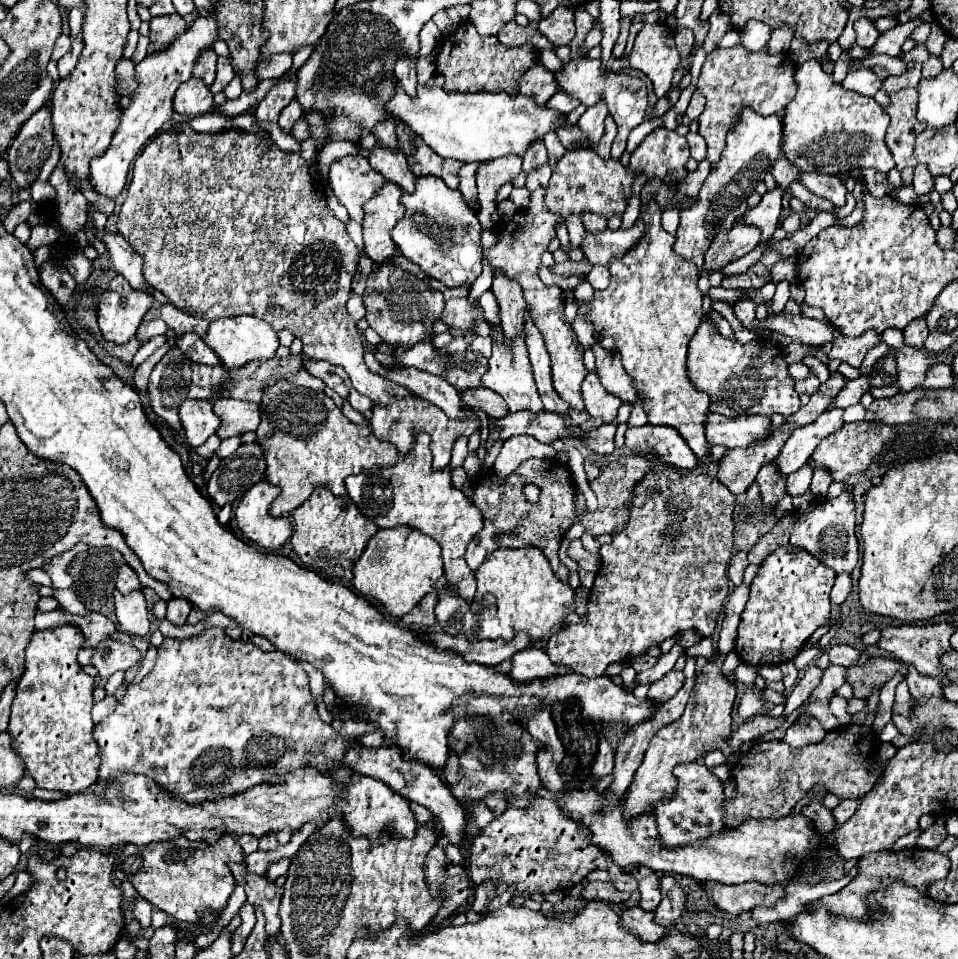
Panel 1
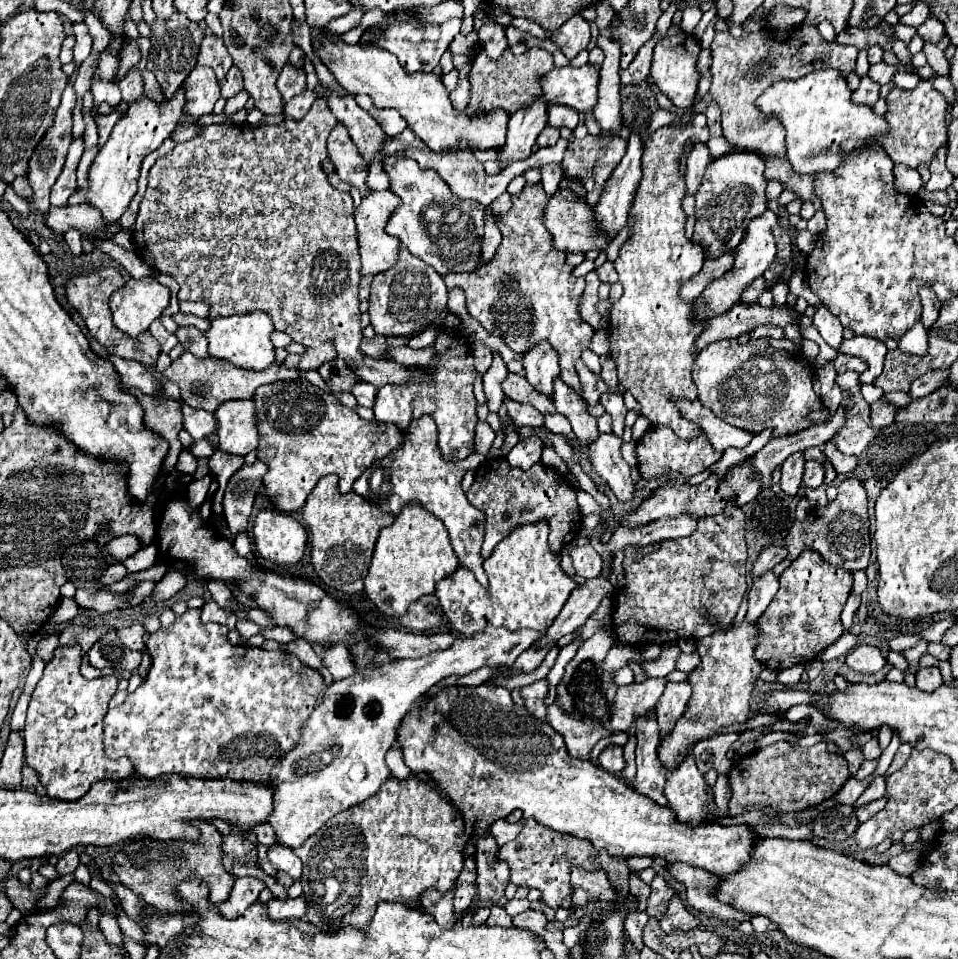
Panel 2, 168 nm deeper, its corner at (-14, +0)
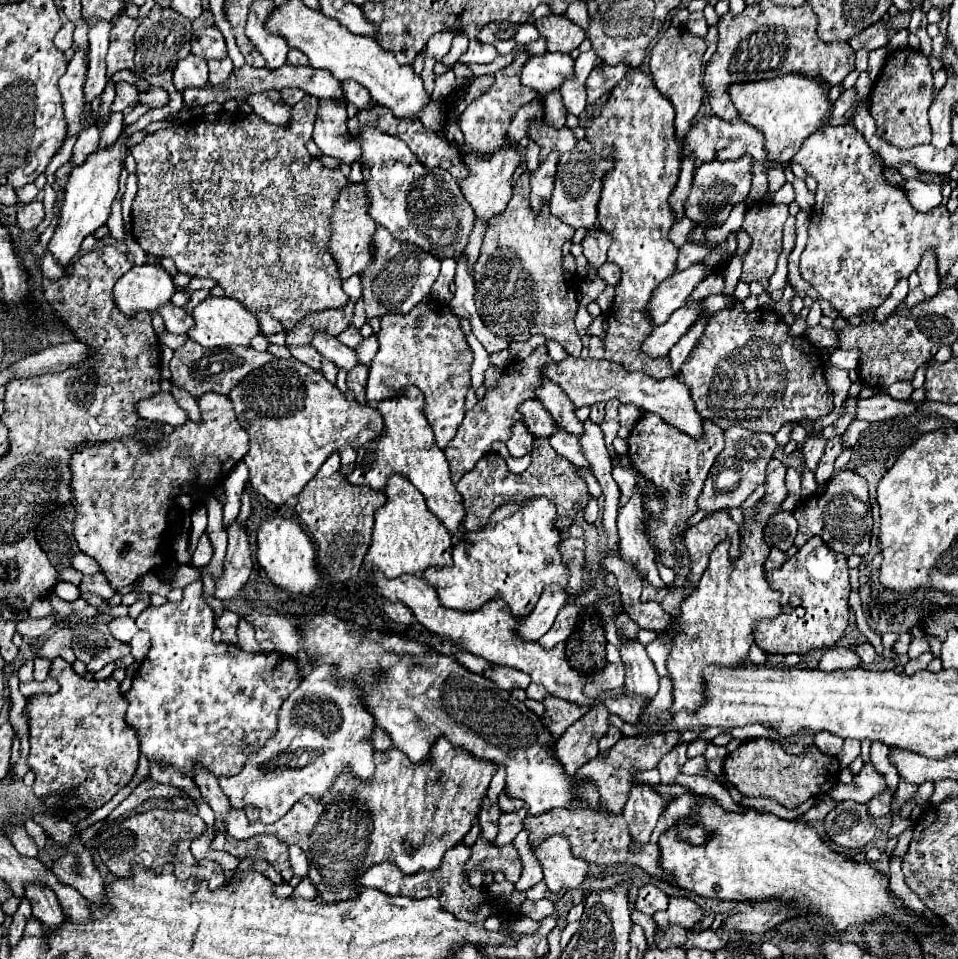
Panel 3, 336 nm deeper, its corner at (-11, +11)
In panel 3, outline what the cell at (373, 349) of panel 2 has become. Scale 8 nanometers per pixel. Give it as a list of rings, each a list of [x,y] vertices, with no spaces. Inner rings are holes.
[[[349,324],[349,326],[339,334],[339,340],[345,342],[345,346],[351,346],[351,348],[357,348],[357,346],[363,342],[359,330],[357,330],[355,326],[351,326],[351,324]]]

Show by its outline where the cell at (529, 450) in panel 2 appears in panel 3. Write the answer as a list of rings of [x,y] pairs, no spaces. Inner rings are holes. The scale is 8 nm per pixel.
[[[517,422],[511,430],[513,430],[513,434],[511,434],[511,438],[507,440],[507,450],[509,450],[509,454],[511,454],[513,458],[521,458],[521,456],[529,454],[531,448],[533,448],[533,438],[535,438],[535,436],[527,430],[527,426],[525,426],[523,422]]]

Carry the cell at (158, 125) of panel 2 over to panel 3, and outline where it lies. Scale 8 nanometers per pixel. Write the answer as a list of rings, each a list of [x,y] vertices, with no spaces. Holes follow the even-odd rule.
[[[121,136],[117,140],[117,144],[113,144],[107,150],[97,150],[95,154],[91,154],[87,158],[87,162],[83,166],[73,168],[67,188],[65,188],[61,218],[59,218],[59,224],[47,246],[47,250],[53,254],[53,258],[61,266],[69,266],[73,256],[79,252],[81,242],[107,222],[107,218],[111,214],[111,204],[119,192],[119,172],[123,168],[121,160],[125,158],[125,142],[127,142],[127,138]]]

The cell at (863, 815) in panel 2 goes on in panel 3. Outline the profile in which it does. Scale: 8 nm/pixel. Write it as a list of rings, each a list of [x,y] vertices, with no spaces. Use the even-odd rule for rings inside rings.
[[[883,792],[881,796],[875,796],[875,798],[867,804],[867,808],[869,808],[869,814],[875,816],[875,818],[891,814],[891,794],[889,794],[889,792]]]

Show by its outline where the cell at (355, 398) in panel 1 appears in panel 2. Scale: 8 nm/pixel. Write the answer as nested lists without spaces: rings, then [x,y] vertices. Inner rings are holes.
[[[358,381],[358,383],[354,385],[354,389],[352,389],[358,405],[362,405],[362,407],[374,407],[376,391],[378,391],[378,389],[376,389],[374,385],[366,383],[366,381]]]

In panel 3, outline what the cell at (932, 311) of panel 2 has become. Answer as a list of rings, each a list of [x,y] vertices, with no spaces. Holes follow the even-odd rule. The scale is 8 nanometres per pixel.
[[[927,250],[927,254],[923,254],[917,274],[921,278],[921,290],[925,292],[925,298],[935,296],[939,292],[939,270],[935,262],[935,250]]]

